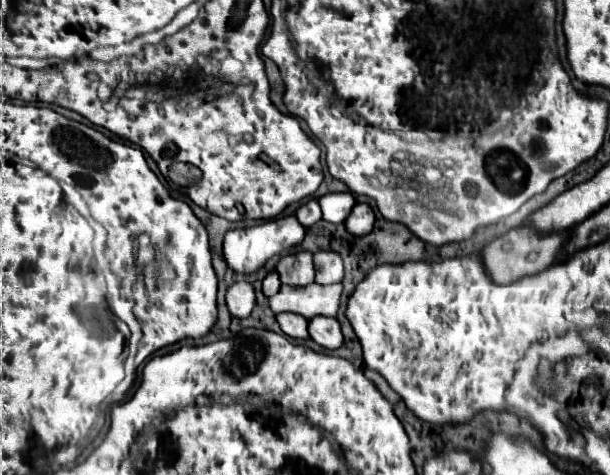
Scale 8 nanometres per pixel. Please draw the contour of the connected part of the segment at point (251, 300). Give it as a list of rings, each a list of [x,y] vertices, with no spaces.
[[[235,282],[227,290],[227,306],[229,312],[237,318],[247,318],[255,306],[255,290],[251,282]]]

